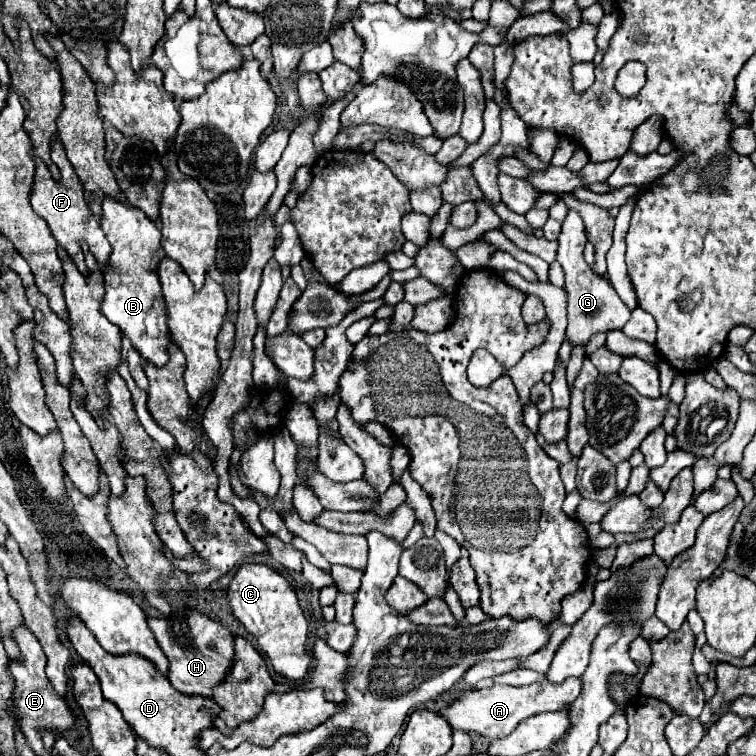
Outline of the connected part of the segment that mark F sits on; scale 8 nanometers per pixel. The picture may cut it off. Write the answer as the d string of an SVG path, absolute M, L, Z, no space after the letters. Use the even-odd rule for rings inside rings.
M53 140L51 142L51 160L57 164L59 172L61 172L61 180L55 182L51 178L51 172L47 170L47 166L35 156L35 176L33 176L33 188L31 188L31 206L33 206L33 212L37 212L37 216L41 216L47 226L51 228L55 240L65 248L65 252L71 256L71 260L75 262L75 266L79 268L81 274L89 276L89 270L85 266L85 258L83 258L83 250L81 250L81 240L89 244L89 250L91 254L97 258L97 262L103 266L107 264L109 260L109 254L111 254L111 244L109 240L105 238L105 234L101 232L101 226L99 226L99 220L91 214L85 198L83 198L83 186L73 170L73 166L69 164L67 156L65 156L65 150L63 150L63 144L59 140Z

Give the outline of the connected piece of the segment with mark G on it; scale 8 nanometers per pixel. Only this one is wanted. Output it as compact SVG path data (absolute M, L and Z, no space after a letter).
M577 212L567 214L563 222L563 230L559 234L559 250L557 250L557 262L563 266L565 272L565 292L567 292L567 336L573 346L587 344L589 338L597 332L609 332L609 330L621 330L625 326L625 320L629 320L631 312L621 302L617 292L607 280L601 280L597 274L593 274L591 266L583 260L583 248L587 244L585 238L585 224Z

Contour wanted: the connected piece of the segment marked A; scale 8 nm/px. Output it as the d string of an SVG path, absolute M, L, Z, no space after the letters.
M569 678L563 684L551 684L549 680L531 684L531 686L501 686L495 684L491 688L483 690L467 690L463 692L451 706L443 708L439 714L449 722L453 730L461 732L477 732L481 736L487 736L491 740L509 736L517 724L529 716L541 714L541 712L557 712L567 704L573 704L573 700L581 692L581 678Z

